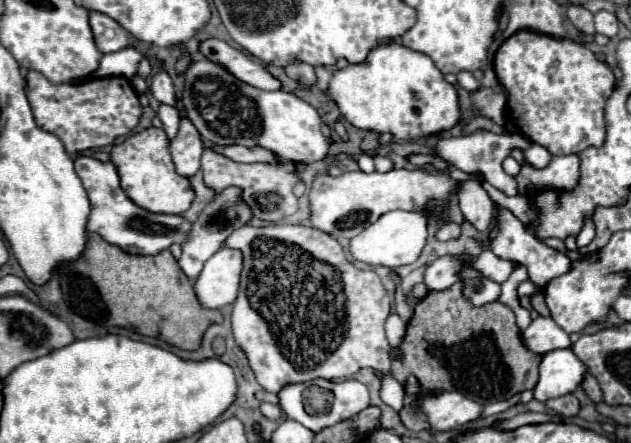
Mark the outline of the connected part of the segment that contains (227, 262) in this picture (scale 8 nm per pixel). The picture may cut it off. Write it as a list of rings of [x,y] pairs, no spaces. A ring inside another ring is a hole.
[[[221,248],[203,266],[193,288],[201,306],[219,310],[233,304],[239,290],[239,276],[243,268],[243,258],[239,250]]]

